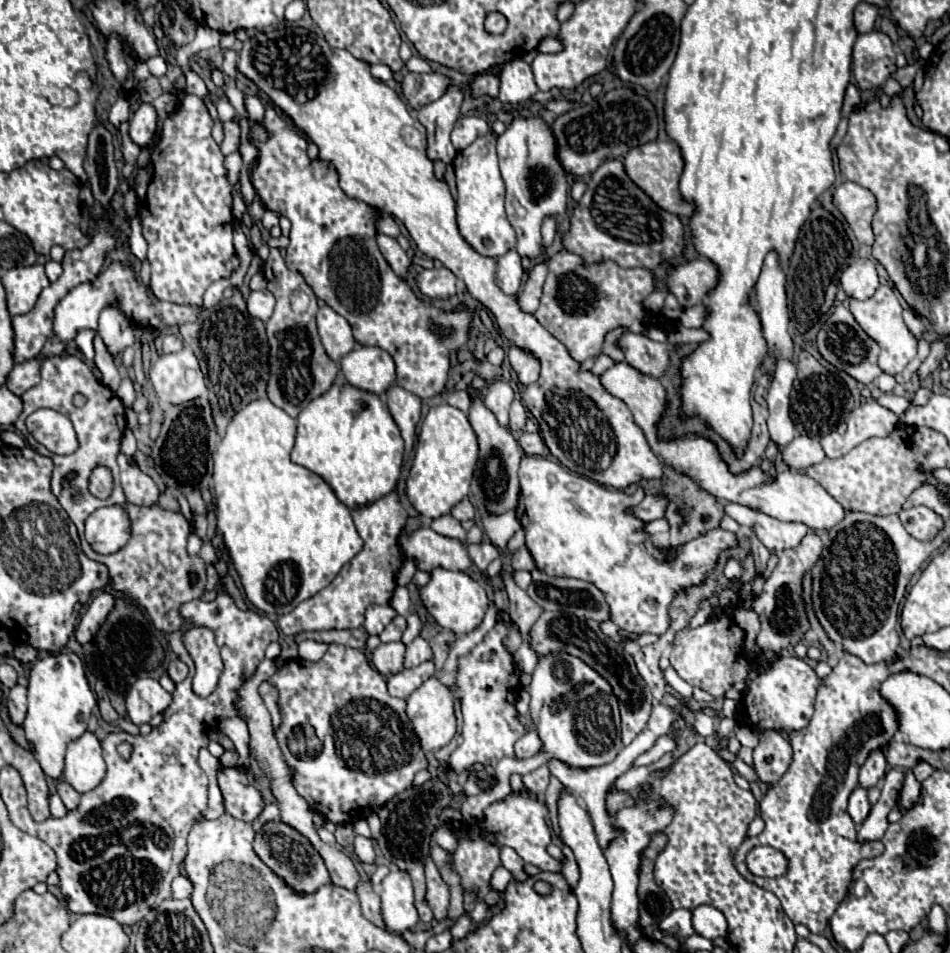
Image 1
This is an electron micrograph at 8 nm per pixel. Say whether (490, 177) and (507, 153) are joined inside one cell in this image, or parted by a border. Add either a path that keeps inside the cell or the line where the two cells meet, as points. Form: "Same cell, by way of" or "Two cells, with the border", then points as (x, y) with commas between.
Two cells, with the border (497, 135), (496, 150), (498, 153), (499, 169), (505, 182), (505, 211), (508, 222), (510, 222), (517, 234), (515, 249)

